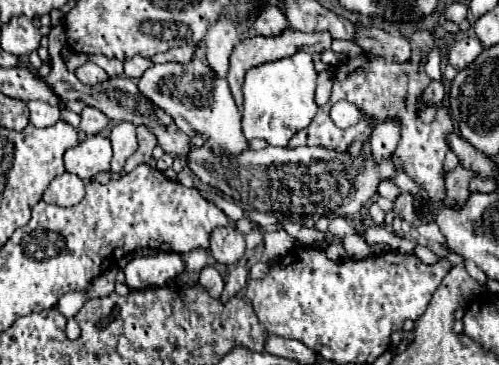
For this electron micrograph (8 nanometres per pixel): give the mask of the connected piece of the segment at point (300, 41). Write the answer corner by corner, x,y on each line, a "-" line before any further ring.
292,28
284,30
282,34
278,36
252,36
252,38
246,38
242,42
238,42
238,46
234,46
232,54
230,54
230,70
228,70
228,84
230,84
230,90
232,90
232,96
240,106
242,102
242,80
244,80
244,72
252,66
258,66
258,64
264,64
264,62
272,62
272,60
280,60
280,58
286,58
286,56
292,56
296,54
296,50
304,50
308,54
314,54
314,52
324,52
324,50
330,50
330,44
332,44
332,36
330,32
312,32
312,34
304,34
304,32
296,32

